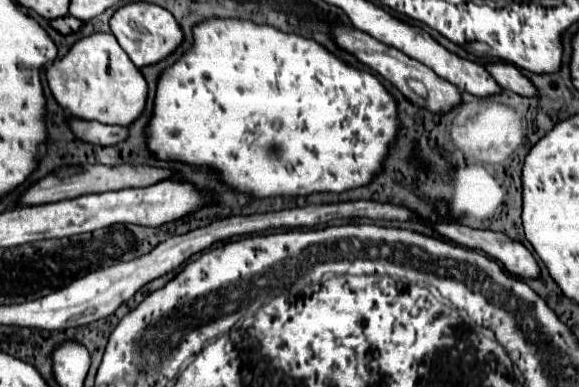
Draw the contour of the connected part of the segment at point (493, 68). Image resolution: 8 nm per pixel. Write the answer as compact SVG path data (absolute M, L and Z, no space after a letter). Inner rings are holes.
M491 62L491 64L485 64L485 70L505 90L513 90L513 92L517 92L521 96L535 96L537 94L535 86L513 64L507 64L507 62Z

